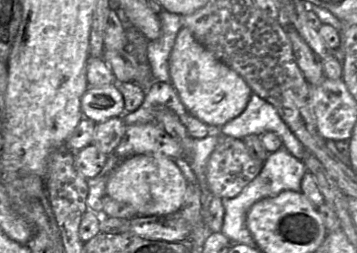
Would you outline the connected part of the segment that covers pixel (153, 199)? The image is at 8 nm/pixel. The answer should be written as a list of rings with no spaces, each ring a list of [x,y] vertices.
[[[134,155],[113,170],[106,184],[106,195],[130,205],[138,216],[165,216],[181,209],[187,181],[174,160],[161,155]]]

